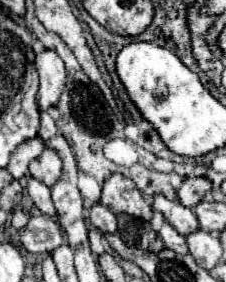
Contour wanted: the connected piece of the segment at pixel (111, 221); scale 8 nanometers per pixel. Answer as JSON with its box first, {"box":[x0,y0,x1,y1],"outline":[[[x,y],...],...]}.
{"box":[89,203,117,233],"outline":[[[97,203],[97,205],[93,205],[89,209],[89,219],[103,233],[115,233],[117,231],[117,217],[115,217],[115,213],[111,209],[103,207],[101,203]]]}

